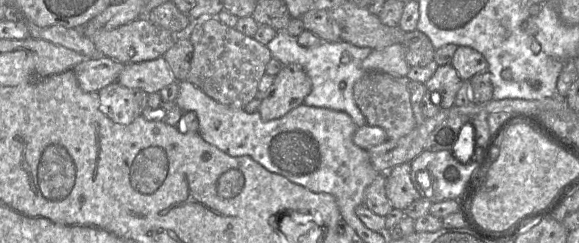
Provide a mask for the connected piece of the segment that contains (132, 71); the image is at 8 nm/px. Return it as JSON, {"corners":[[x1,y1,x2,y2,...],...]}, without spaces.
{"corners":[[163,57,156,60,124,64,116,80,119,84,143,90,148,95,176,82]]}

